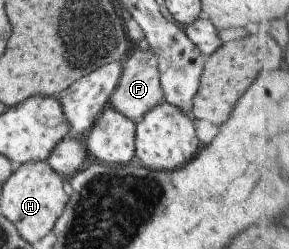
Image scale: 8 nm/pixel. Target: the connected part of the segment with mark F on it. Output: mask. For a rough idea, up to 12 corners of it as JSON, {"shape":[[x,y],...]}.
{"shape":[[136,49],[121,61],[108,105],[138,120],[163,98],[157,61]]}

